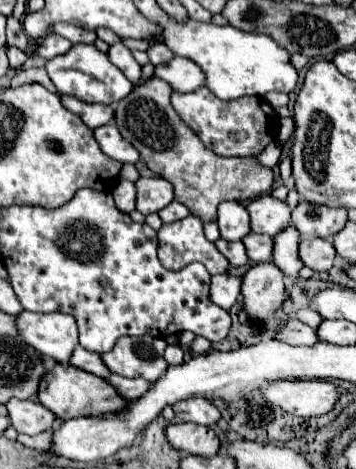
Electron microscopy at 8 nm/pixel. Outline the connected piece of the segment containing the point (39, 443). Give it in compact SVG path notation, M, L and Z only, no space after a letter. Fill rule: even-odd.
M48 429L46 433L40 433L36 437L28 437L28 435L18 435L18 441L26 447L38 449L38 451L50 451L52 447L52 437L54 437L54 429Z

